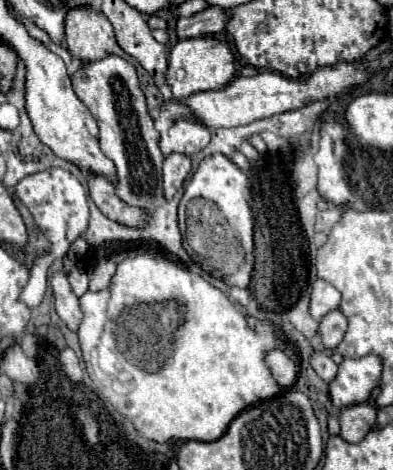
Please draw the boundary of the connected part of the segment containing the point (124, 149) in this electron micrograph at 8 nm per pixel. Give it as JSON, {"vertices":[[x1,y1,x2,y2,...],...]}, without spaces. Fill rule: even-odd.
{"vertices":[[107,56,103,60,95,60,79,66,73,76,73,90,79,100,91,110,99,124,99,142,101,150,107,158,111,158,117,166,117,196,131,206,139,206,145,210,155,210,165,202,163,198,163,154,157,146,159,132,153,126,153,120,147,110,145,94,139,88,135,66,123,60,121,56]]}

